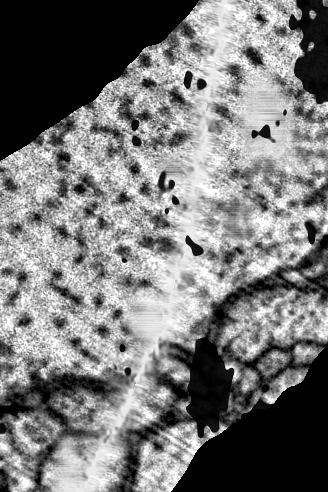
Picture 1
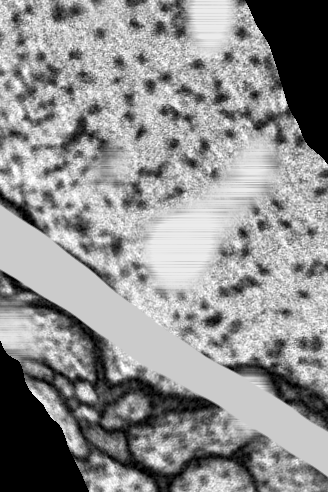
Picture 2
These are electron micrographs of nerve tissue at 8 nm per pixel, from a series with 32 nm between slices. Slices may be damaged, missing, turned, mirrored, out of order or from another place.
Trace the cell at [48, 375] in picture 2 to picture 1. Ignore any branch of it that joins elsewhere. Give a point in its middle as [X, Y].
[268, 364]

